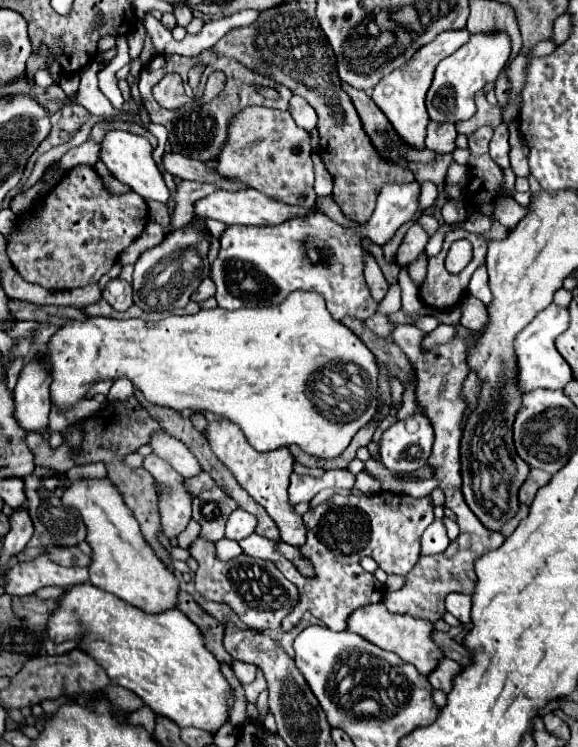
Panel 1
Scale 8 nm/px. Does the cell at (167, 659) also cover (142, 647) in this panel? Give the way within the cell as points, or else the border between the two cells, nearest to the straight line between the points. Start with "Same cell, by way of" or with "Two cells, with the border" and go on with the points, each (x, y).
Same cell, by way of (152, 651)

